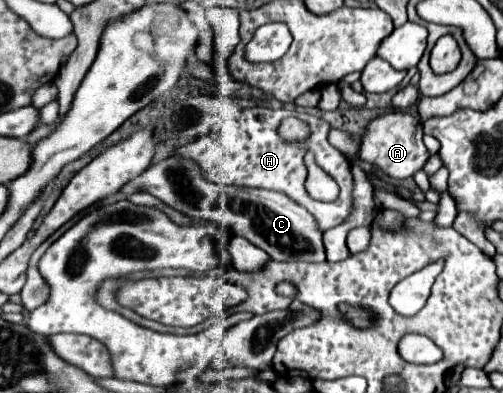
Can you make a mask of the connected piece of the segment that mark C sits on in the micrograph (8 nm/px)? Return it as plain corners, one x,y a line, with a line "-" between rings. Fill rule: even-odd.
176,155
162,159
150,165
144,173
140,173
132,181
128,181
120,191
102,199
100,205
126,199
126,195
136,191
146,191
188,217
208,219
216,221
222,227
230,227
232,233
264,249
274,261
322,263
326,259
322,247
322,233
308,209
304,209
302,205
298,205
294,199
290,199
286,193
280,191
234,187
234,185
222,189
222,185
210,183
192,159
182,159
182,157
178,159

